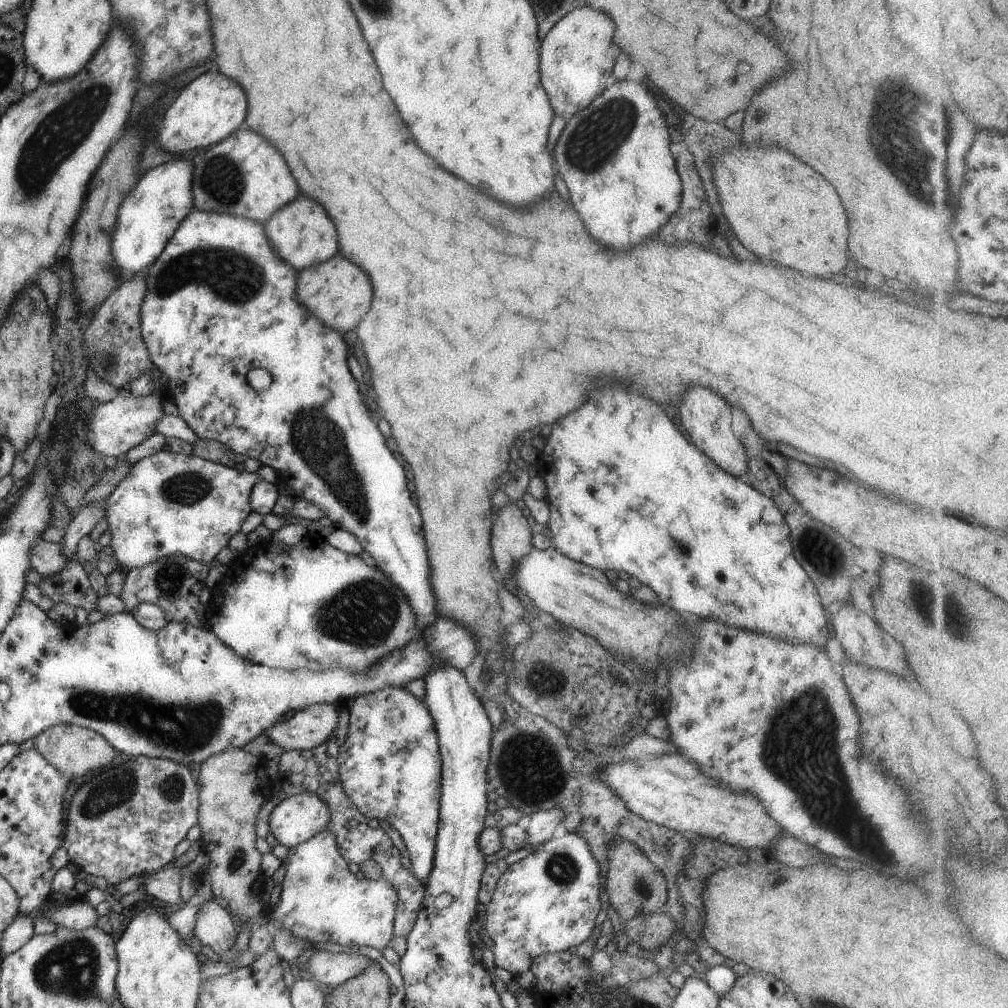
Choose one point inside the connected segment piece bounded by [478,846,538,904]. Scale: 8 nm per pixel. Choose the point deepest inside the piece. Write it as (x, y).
(493, 871)

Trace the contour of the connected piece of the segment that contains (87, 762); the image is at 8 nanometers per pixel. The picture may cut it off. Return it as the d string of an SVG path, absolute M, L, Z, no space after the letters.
M57 724L46 728L44 732L37 734L35 739L35 749L39 750L50 764L53 764L64 773L70 776L80 776L86 774L92 768L106 766L116 758L118 752L115 748L95 730L90 730L83 726L73 724Z

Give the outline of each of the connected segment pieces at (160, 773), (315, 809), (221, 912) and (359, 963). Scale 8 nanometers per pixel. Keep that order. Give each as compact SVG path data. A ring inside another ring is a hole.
M137 756L134 760L124 761L118 766L112 766L112 768L104 768L100 774L96 774L94 778L90 778L88 782L84 782L82 786L78 786L78 790L72 794L72 800L68 804L68 816L66 816L66 832L62 837L62 844L60 847L64 848L68 852L70 862L73 862L80 868L80 870L86 872L93 879L97 876L105 878L109 884L116 886L124 880L128 880L131 876L140 876L144 874L152 874L157 870L169 866L174 861L174 850L176 846L188 834L188 830L195 826L198 822L198 809L199 809L199 786L192 776L192 772L187 768L185 764L178 764L178 762L172 762L172 760L163 758L148 758L147 756Z
M302 792L284 798L269 817L270 831L282 846L294 848L326 831L330 810L318 794Z
M214 898L206 900L200 908L202 910L198 910L196 916L195 937L201 944L208 944L224 962L237 959L242 952L234 948L238 933L228 910L215 902ZM232 948L234 950L230 951Z
M316 951L306 962L306 970L321 986L338 986L352 977L362 974L370 958L361 953L331 953Z

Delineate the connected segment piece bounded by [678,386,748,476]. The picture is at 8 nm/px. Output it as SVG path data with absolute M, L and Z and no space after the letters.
M692 386L690 390L684 390L679 409L682 426L698 450L702 450L712 462L716 462L718 468L722 468L730 476L742 476L748 472L745 446L732 431L731 406L720 394L710 388Z

